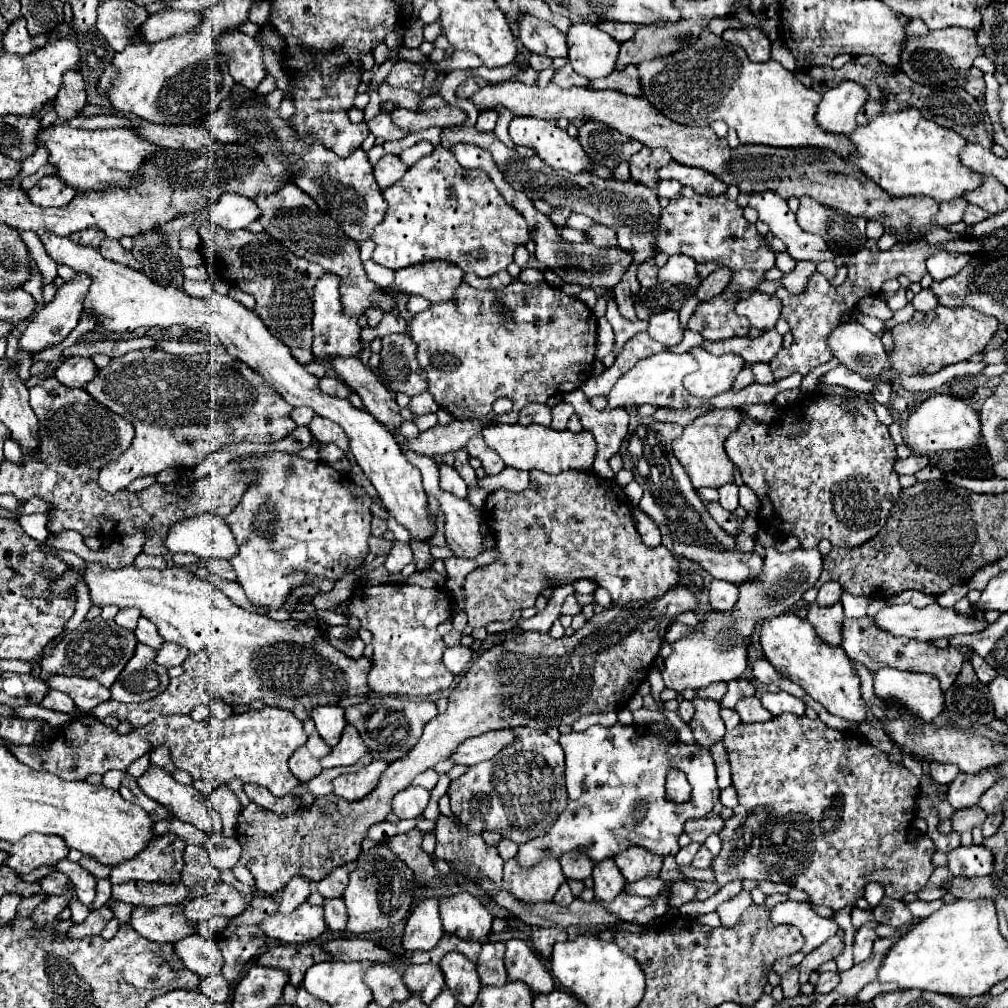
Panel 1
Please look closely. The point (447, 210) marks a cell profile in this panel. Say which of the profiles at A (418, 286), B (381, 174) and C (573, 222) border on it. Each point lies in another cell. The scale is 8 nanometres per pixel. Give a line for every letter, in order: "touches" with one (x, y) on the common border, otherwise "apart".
A: touches (433, 260)
B: touches (396, 181)
C: apart

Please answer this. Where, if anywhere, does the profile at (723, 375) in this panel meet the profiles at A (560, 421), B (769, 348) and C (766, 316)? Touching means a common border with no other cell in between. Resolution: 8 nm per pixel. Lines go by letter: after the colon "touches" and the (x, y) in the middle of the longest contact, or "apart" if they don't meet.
A: apart
B: touches (724, 353)
C: apart

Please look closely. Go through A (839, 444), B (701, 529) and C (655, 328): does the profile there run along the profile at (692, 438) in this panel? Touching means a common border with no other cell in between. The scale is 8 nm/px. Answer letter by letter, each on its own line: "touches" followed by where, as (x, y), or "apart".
A: touches (728, 436)
B: touches (680, 462)
C: apart

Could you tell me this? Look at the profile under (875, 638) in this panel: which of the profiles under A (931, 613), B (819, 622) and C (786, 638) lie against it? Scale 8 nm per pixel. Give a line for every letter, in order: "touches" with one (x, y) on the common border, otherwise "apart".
A: touches (896, 635)
B: touches (840, 631)
C: touches (844, 651)

